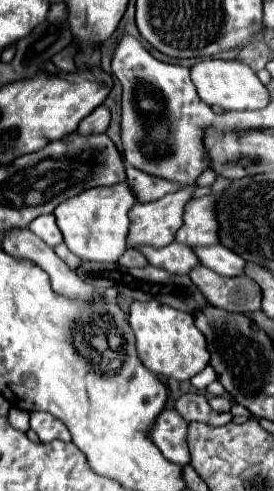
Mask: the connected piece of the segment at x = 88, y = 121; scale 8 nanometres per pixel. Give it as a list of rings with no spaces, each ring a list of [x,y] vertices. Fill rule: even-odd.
[[[99,105],[91,115],[87,115],[81,125],[79,125],[79,133],[81,135],[93,135],[93,133],[105,133],[111,121],[111,111],[105,105]]]

